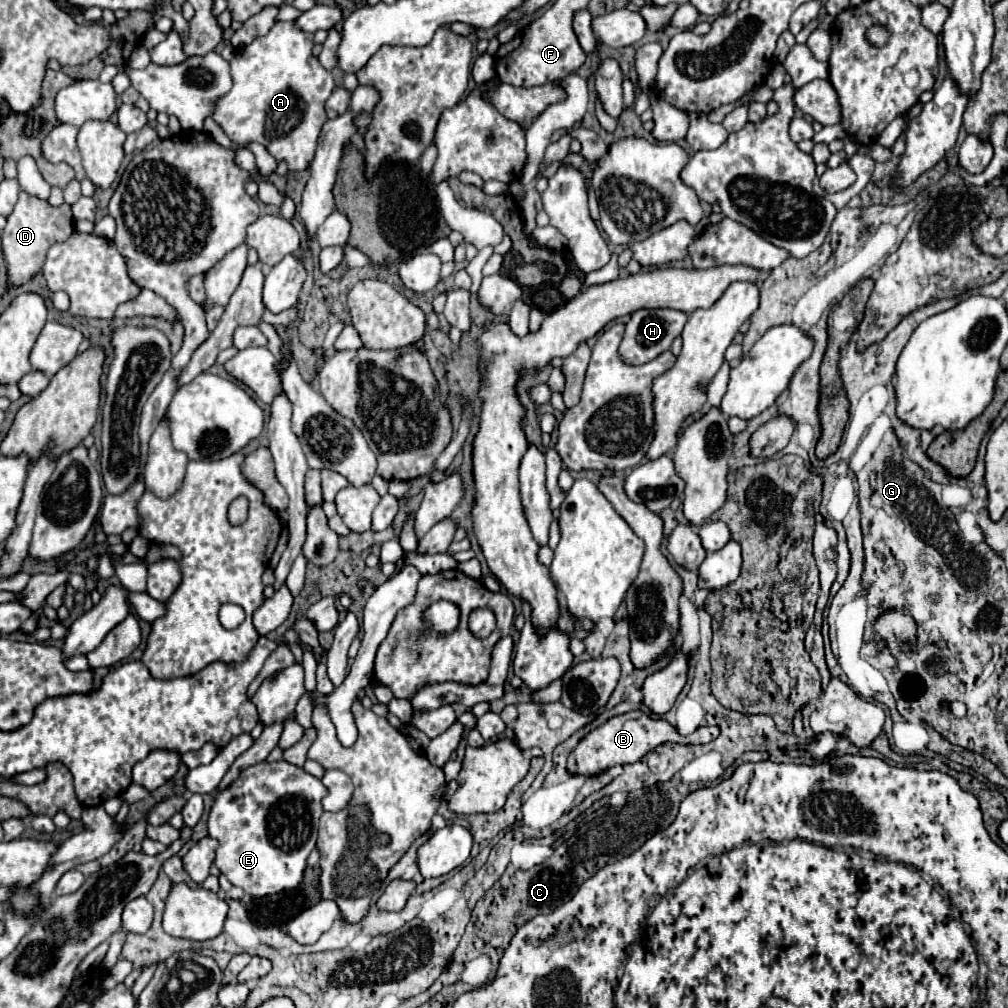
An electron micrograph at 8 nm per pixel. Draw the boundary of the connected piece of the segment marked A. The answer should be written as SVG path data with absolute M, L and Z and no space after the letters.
M275 23L273 29L257 37L251 45L241 47L233 61L231 61L231 77L233 77L233 89L225 93L225 97L217 99L217 105L211 113L213 121L225 131L225 135L239 143L241 147L249 143L261 143L267 147L267 151L279 161L287 163L289 173L303 173L309 169L313 161L313 153L317 149L317 139L321 133L321 127L327 123L325 113L325 101L331 95L335 81L331 71L327 71L317 57L311 55L313 49L313 35L297 29L293 23Z

